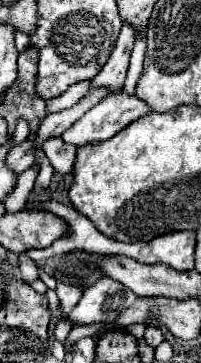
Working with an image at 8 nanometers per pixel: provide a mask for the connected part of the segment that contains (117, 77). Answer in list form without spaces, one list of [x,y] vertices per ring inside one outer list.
[[[123,22],[121,32],[117,36],[115,48],[109,56],[109,60],[105,62],[105,66],[95,74],[91,88],[95,86],[109,86],[111,92],[119,92],[119,88],[125,82],[125,74],[127,74],[127,66],[129,66],[129,56],[133,50],[133,42],[135,42],[135,26],[131,22]]]

